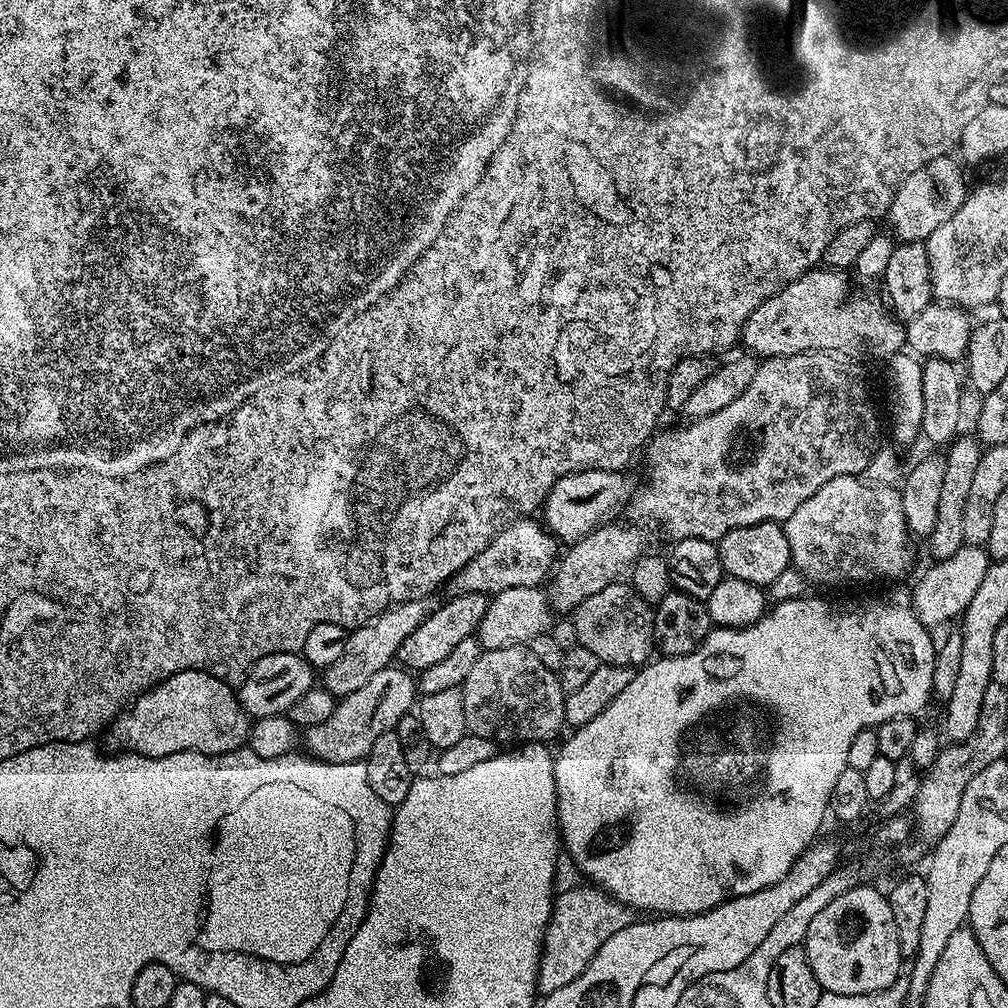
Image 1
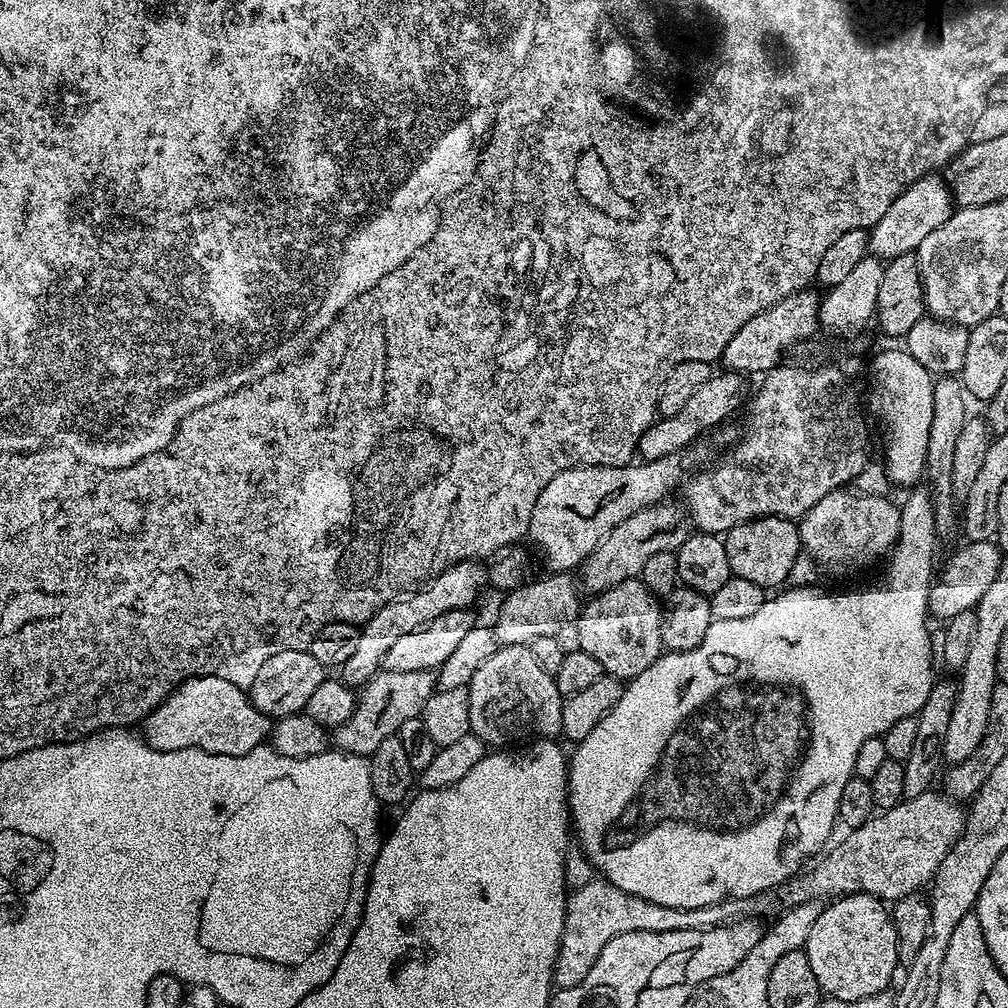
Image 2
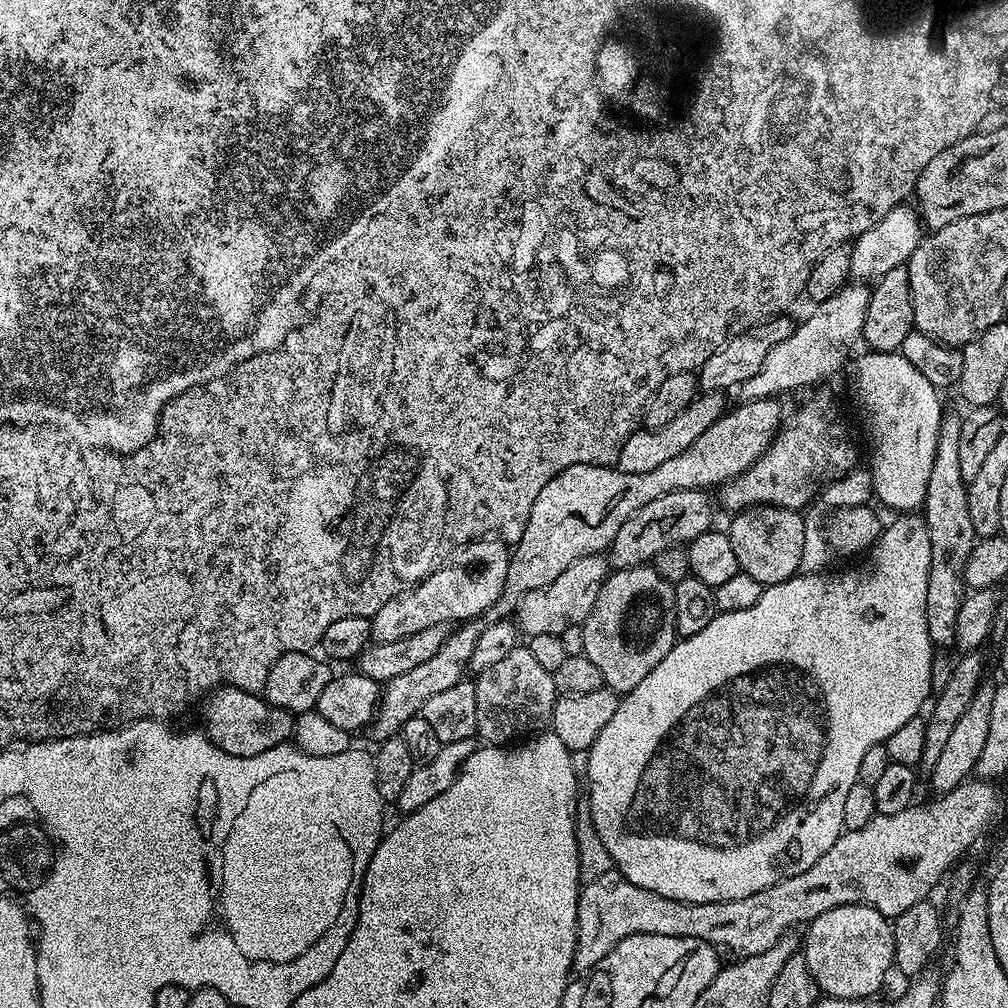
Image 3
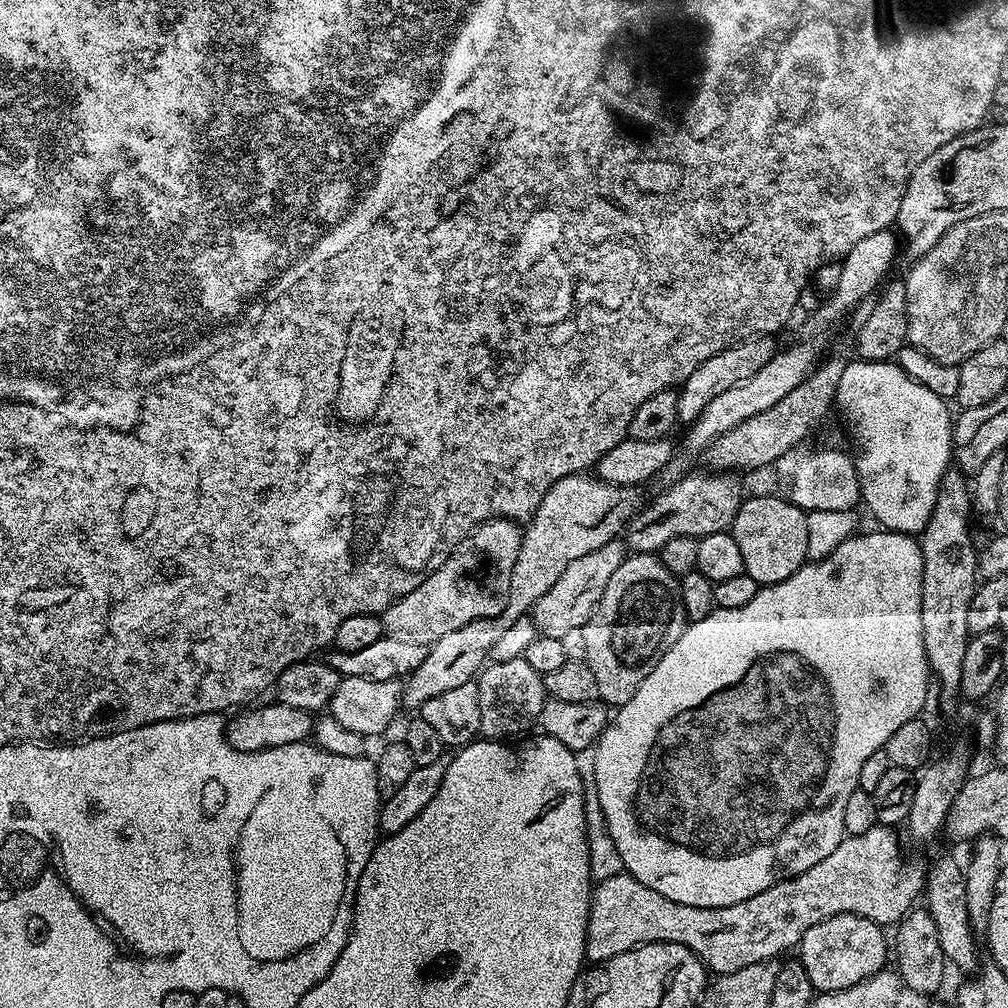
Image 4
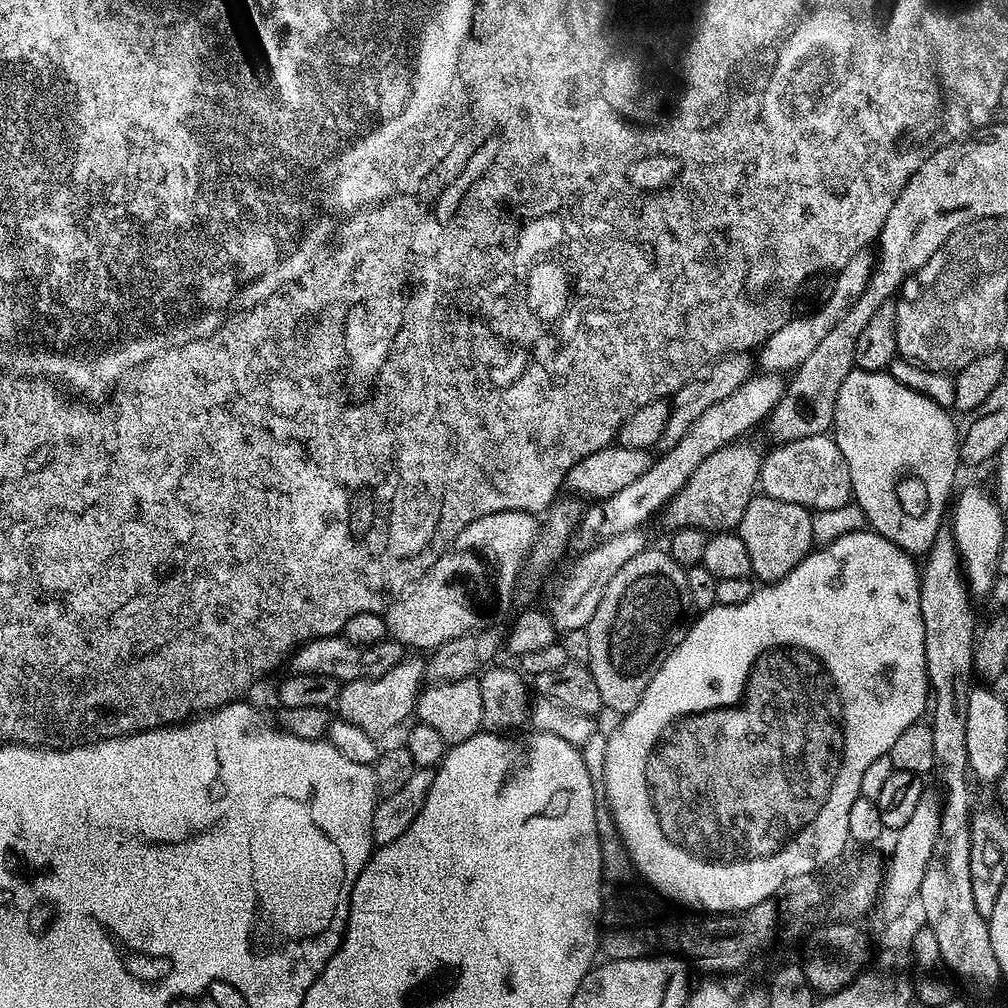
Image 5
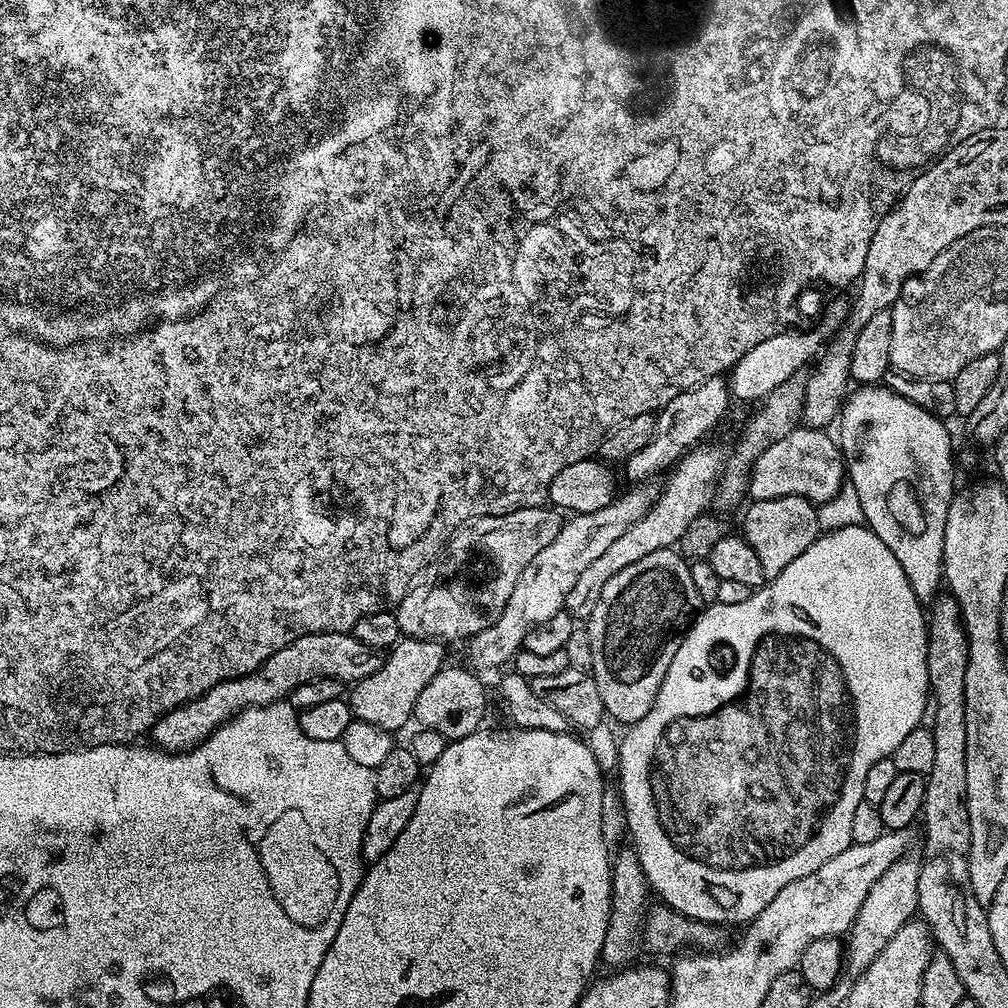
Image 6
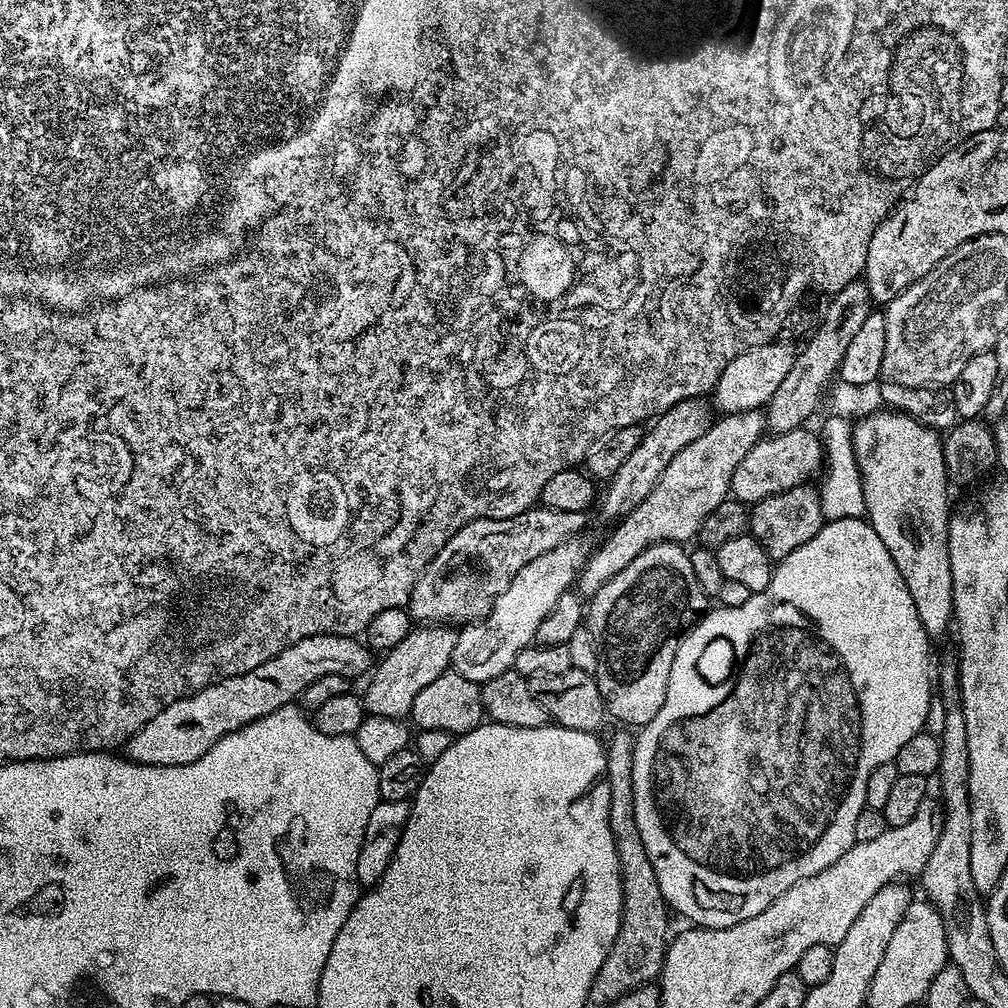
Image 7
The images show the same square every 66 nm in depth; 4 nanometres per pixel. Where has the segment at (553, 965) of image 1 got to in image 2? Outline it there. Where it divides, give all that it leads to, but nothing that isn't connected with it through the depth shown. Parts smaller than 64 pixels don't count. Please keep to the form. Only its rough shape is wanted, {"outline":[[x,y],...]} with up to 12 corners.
{"outline":[[593,878],[569,895],[555,987],[578,986],[618,934],[718,928],[752,898],[658,906]]}

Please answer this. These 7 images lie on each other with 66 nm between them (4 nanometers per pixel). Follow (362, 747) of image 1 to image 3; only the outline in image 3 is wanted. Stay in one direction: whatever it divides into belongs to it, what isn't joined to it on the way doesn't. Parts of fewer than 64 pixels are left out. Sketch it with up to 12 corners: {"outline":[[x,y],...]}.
{"outline":[[473,618],[415,670],[383,685],[373,741],[388,740],[459,680],[485,621]]}

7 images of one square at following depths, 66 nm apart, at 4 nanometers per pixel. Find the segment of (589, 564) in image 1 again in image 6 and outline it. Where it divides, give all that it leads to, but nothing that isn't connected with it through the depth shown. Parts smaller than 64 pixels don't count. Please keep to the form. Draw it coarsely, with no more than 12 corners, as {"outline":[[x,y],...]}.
{"outline":[[803,371],[759,401],[716,481],[739,509],[752,463],[801,423]]}

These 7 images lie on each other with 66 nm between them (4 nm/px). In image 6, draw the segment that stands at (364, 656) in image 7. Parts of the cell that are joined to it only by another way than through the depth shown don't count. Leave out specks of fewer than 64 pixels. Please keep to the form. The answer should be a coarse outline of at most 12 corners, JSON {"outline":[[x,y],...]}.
{"outline":[[351,632],[299,636],[250,674],[165,712],[151,743],[187,752],[245,708],[311,680],[355,682],[381,649]]}

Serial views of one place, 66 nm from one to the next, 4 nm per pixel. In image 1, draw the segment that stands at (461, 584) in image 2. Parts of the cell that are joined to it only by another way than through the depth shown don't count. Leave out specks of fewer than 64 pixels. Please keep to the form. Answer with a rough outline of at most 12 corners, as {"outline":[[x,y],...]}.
{"outline":[[404,598],[351,629],[323,688],[354,694],[397,659],[402,642],[432,613]]}

